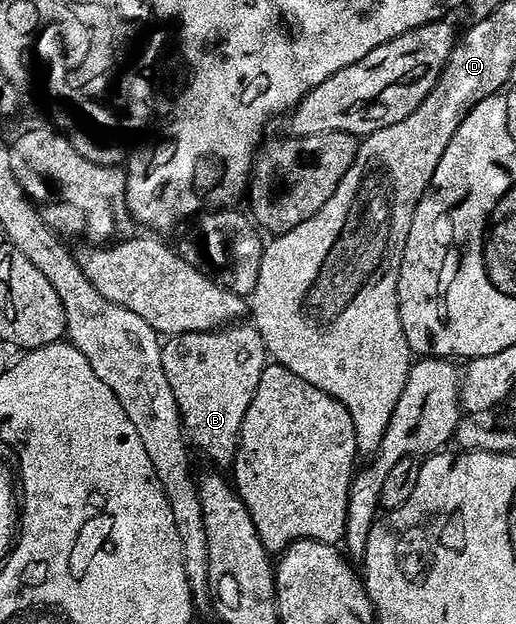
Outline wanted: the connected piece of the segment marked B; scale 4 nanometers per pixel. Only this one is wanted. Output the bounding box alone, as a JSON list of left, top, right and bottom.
[161,324,267,467]

